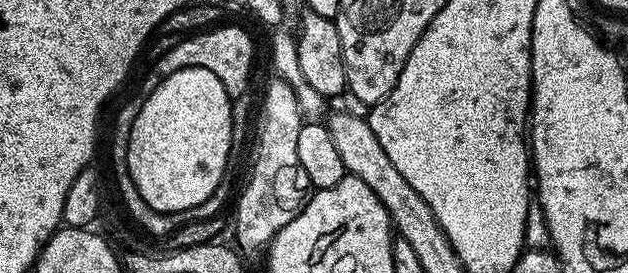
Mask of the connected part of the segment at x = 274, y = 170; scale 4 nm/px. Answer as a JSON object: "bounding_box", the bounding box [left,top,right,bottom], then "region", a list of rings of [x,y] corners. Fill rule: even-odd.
{"bounding_box":[237,77,311,255],"region":[[[274,77],[274,82],[265,90],[265,99],[261,102],[261,131],[257,134],[257,163],[249,174],[249,183],[245,191],[237,198],[237,242],[246,255],[256,250],[264,251],[275,235],[295,216],[301,214],[305,203],[311,194],[309,177],[303,172],[303,164],[299,164],[299,128],[303,125],[303,115],[296,100],[292,87],[280,77]]]}

